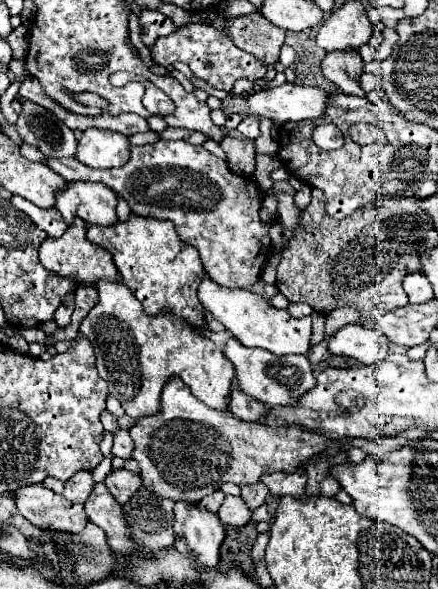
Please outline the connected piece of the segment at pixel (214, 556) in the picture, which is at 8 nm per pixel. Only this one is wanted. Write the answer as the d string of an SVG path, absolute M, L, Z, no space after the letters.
M175 505L173 547L181 555L191 555L201 567L217 569L219 549L225 539L225 527L215 513L201 511L197 505Z

